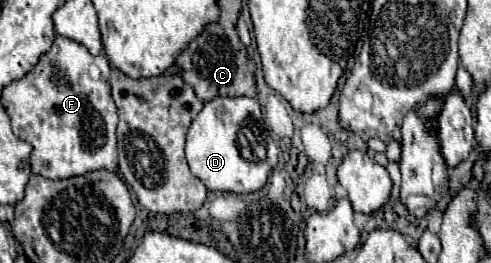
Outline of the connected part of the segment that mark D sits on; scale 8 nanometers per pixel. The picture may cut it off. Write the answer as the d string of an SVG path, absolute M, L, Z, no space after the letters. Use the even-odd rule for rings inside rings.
M215 97L193 119L189 133L187 133L185 157L191 167L191 173L199 177L209 191L221 191L221 193L259 191L265 185L271 169L277 165L279 149L271 137L267 137L265 161L249 163L241 157L237 149L237 135L243 123L249 119L249 115L253 115L253 109L257 109L257 115L259 115L259 103L251 97Z

